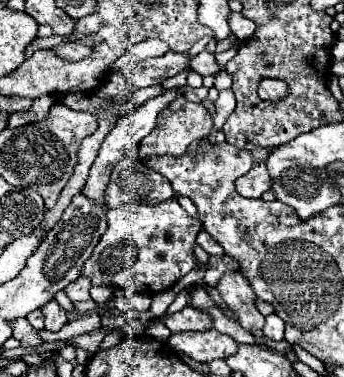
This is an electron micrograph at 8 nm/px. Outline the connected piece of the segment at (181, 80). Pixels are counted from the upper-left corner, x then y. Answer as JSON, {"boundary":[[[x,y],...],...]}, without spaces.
{"boundary":[[[189,66],[189,68],[185,69],[183,72],[181,72],[181,74],[164,80],[161,85],[165,89],[172,89],[178,86],[185,86],[187,84],[188,72],[190,72],[191,70],[192,68]]]}

